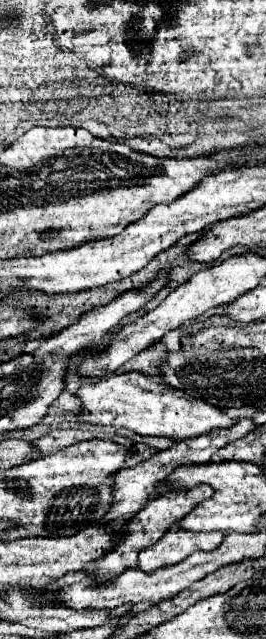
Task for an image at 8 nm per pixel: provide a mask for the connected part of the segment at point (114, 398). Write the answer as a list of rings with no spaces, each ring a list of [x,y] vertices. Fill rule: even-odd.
[[[137,371],[99,379],[97,383],[85,383],[79,387],[77,397],[81,399],[81,413],[75,415],[79,421],[125,427],[139,435],[163,435],[173,441],[183,441],[231,425],[231,419],[227,419],[217,407],[201,399],[189,399],[183,391],[169,385],[163,387],[163,383],[151,375]]]

